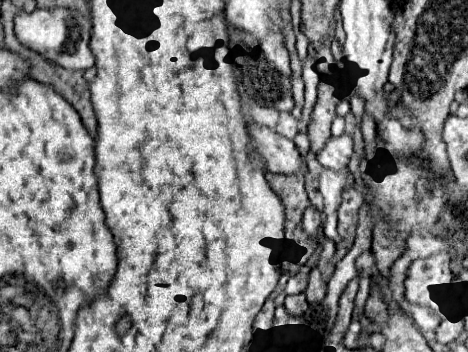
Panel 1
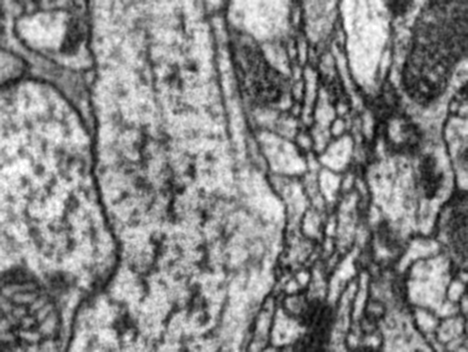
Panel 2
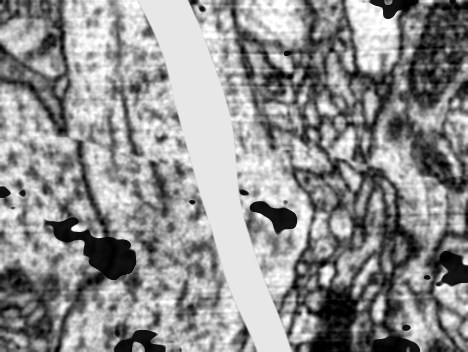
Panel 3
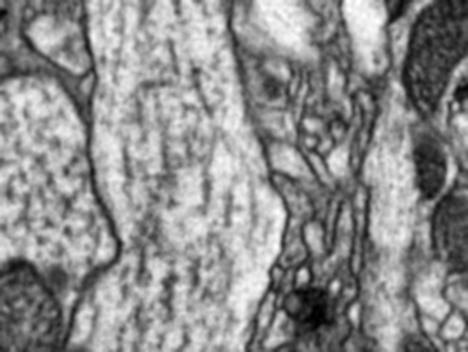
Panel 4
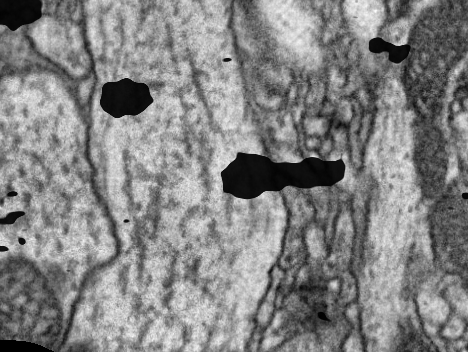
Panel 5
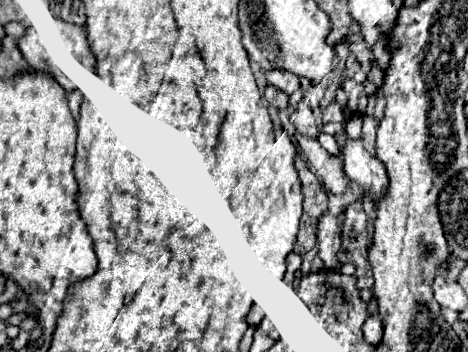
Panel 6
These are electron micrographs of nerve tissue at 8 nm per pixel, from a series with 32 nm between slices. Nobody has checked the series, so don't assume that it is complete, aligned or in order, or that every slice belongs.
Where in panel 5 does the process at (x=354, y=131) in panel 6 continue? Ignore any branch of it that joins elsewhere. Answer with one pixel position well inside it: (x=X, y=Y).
(x=339, y=132)

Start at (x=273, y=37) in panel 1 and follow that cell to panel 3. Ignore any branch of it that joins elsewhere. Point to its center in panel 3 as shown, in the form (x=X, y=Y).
(x=282, y=61)

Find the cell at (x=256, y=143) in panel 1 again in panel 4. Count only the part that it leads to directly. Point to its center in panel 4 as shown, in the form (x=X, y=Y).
(x=284, y=158)

